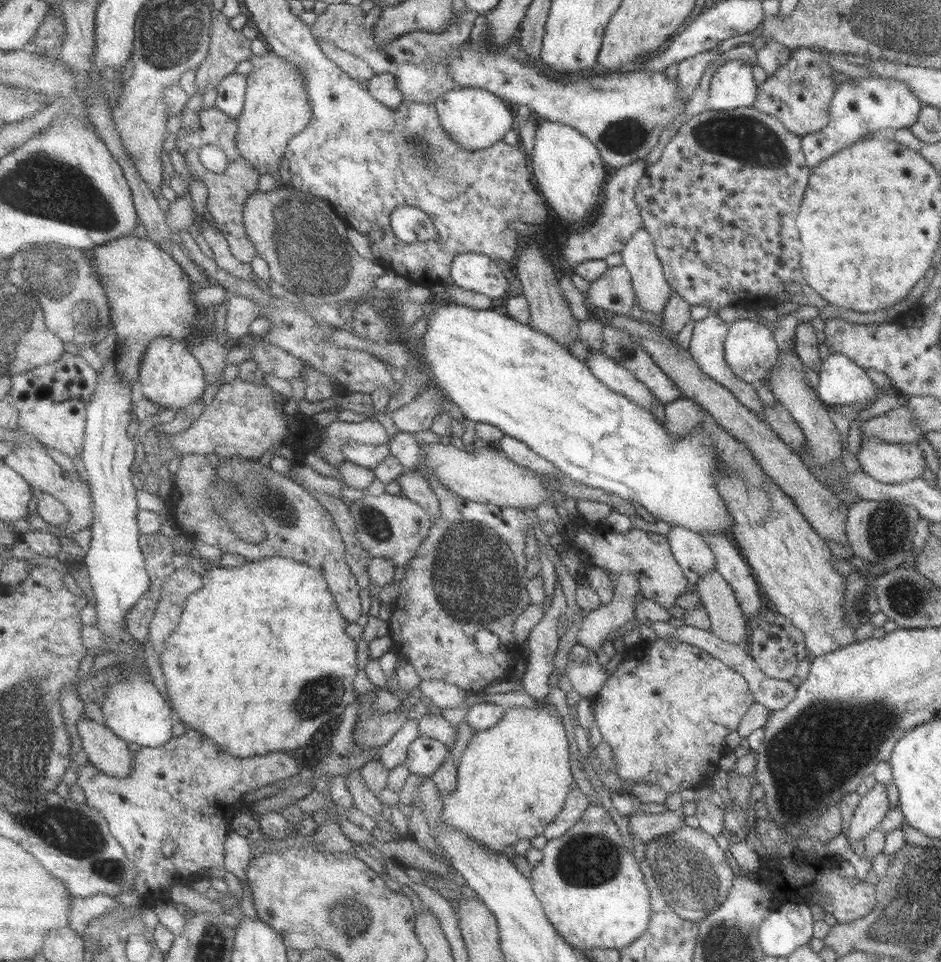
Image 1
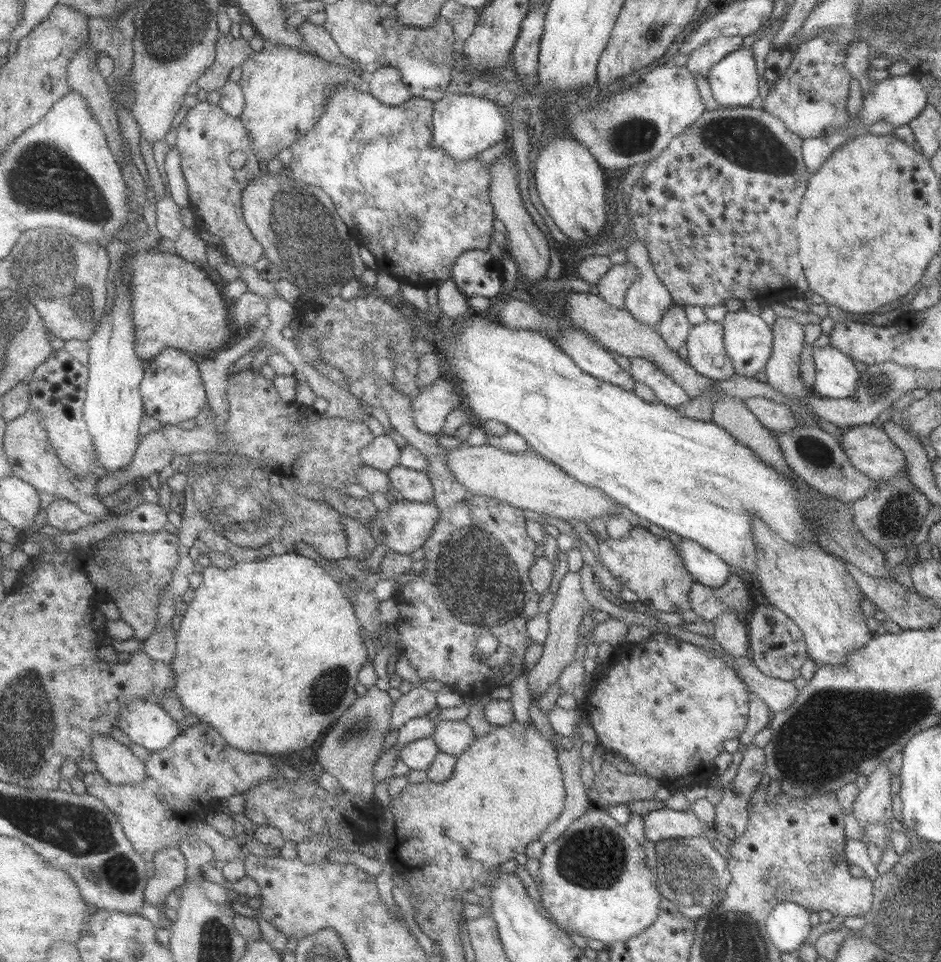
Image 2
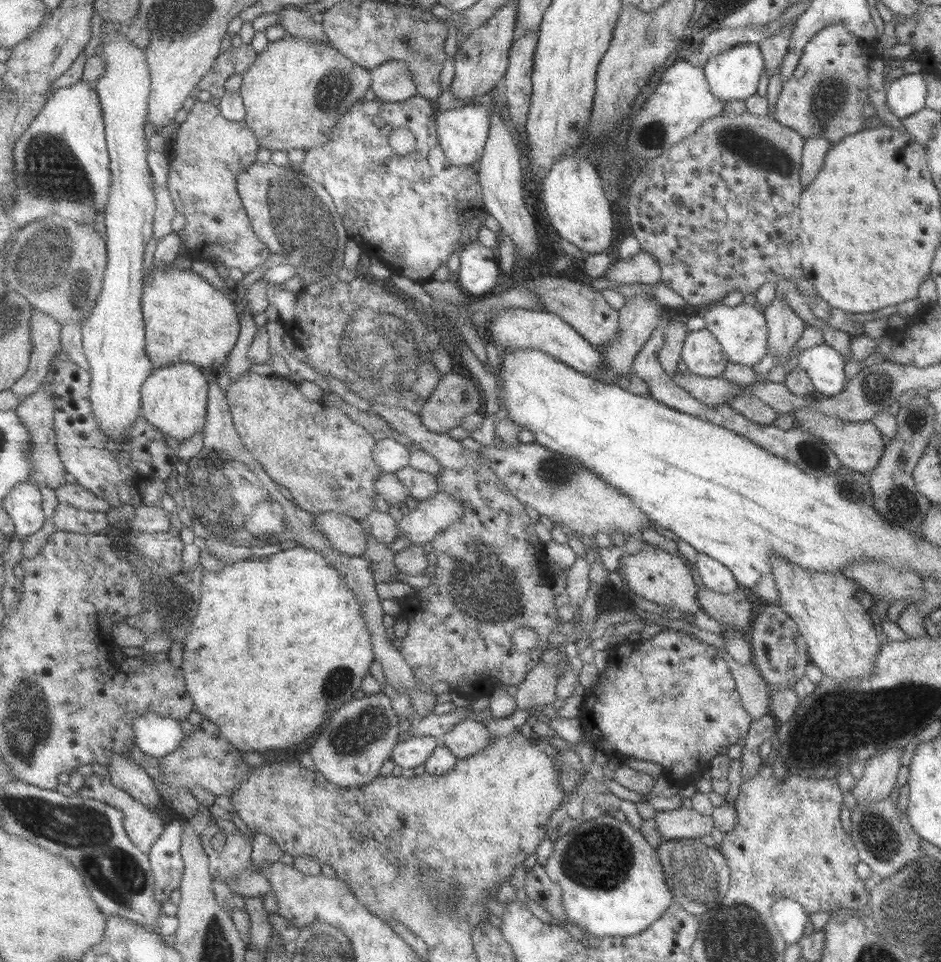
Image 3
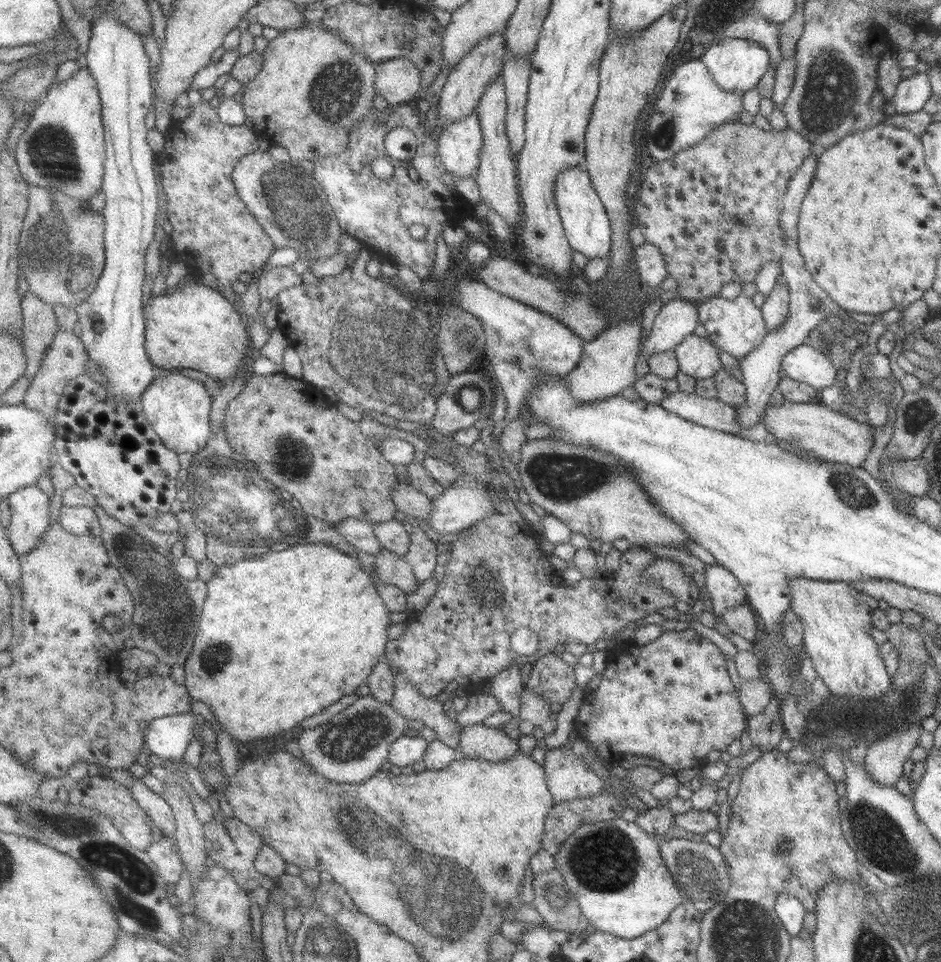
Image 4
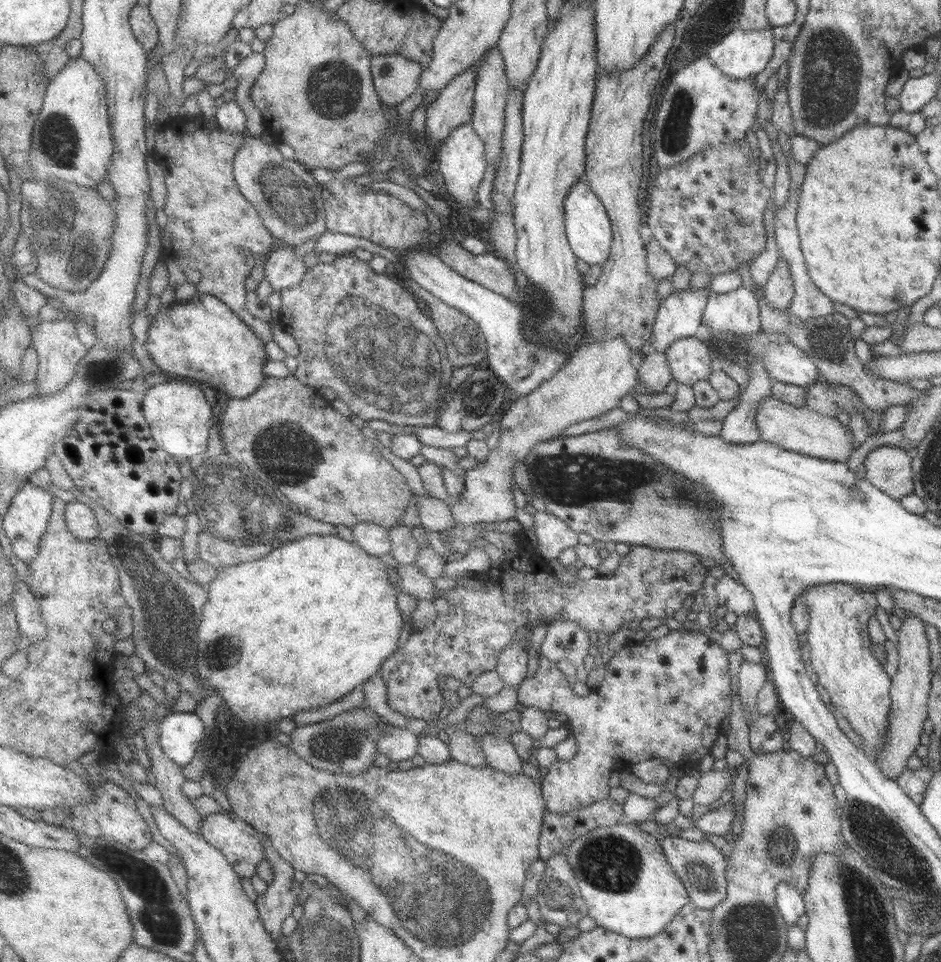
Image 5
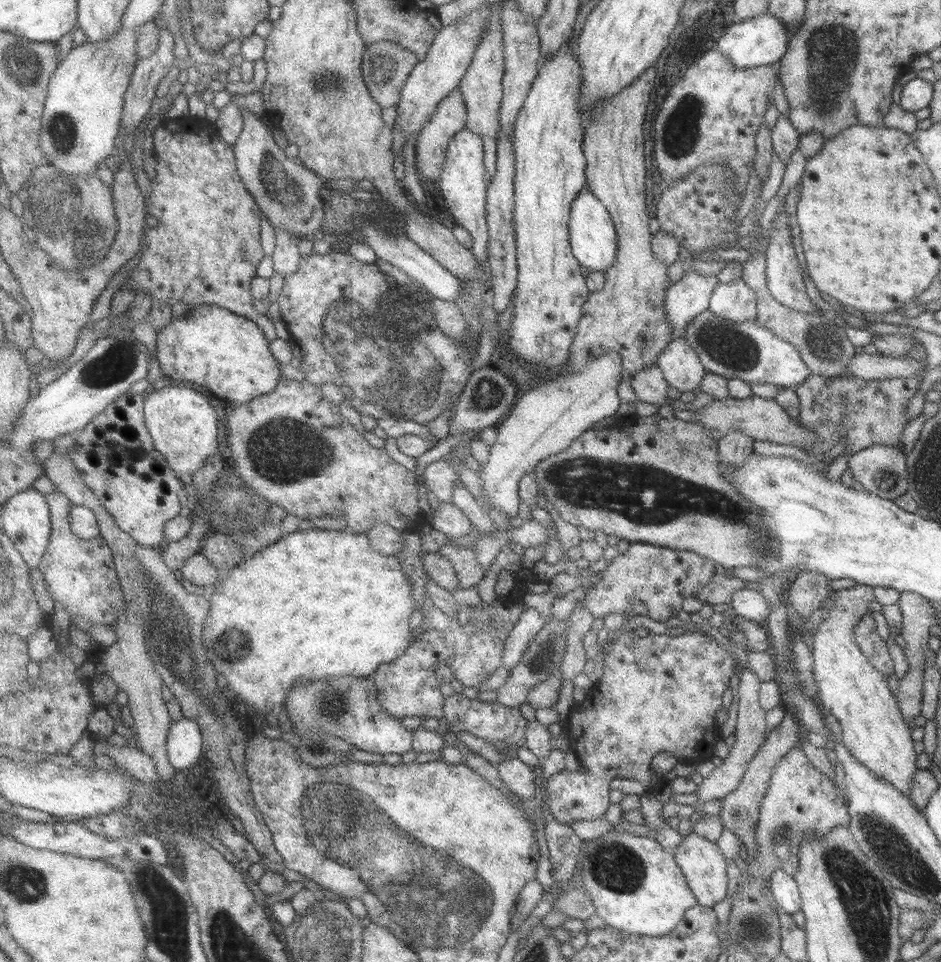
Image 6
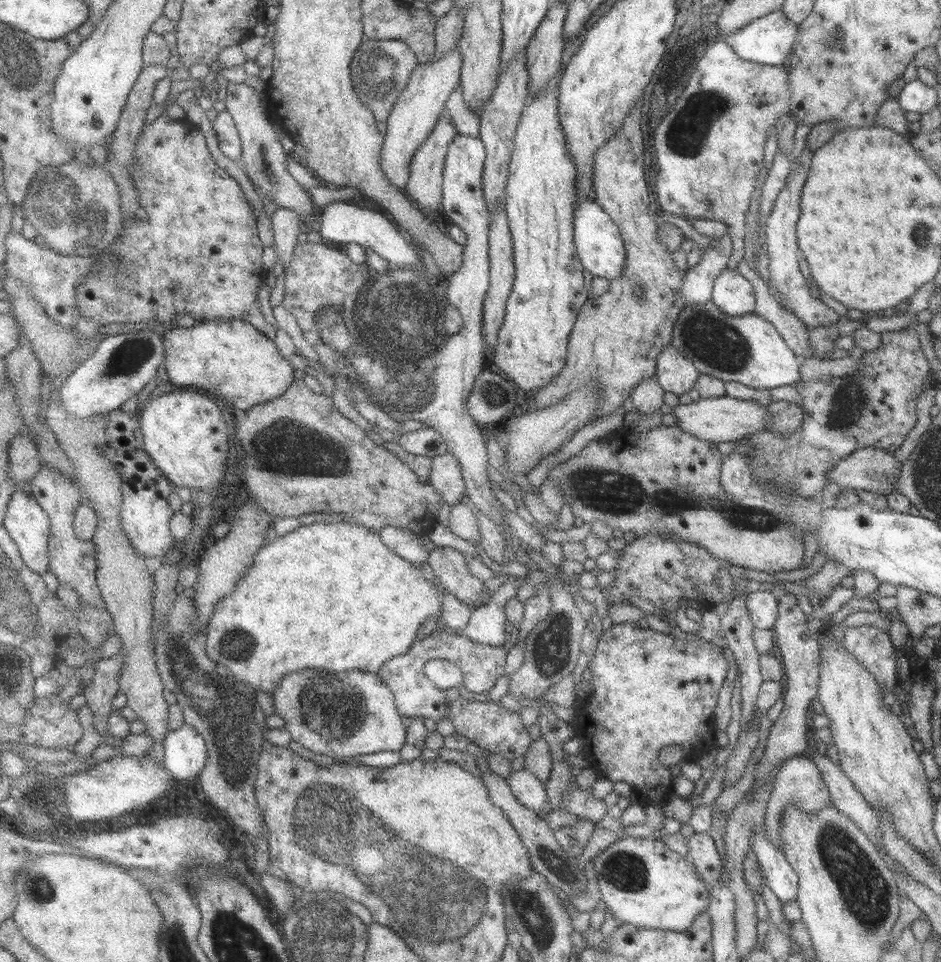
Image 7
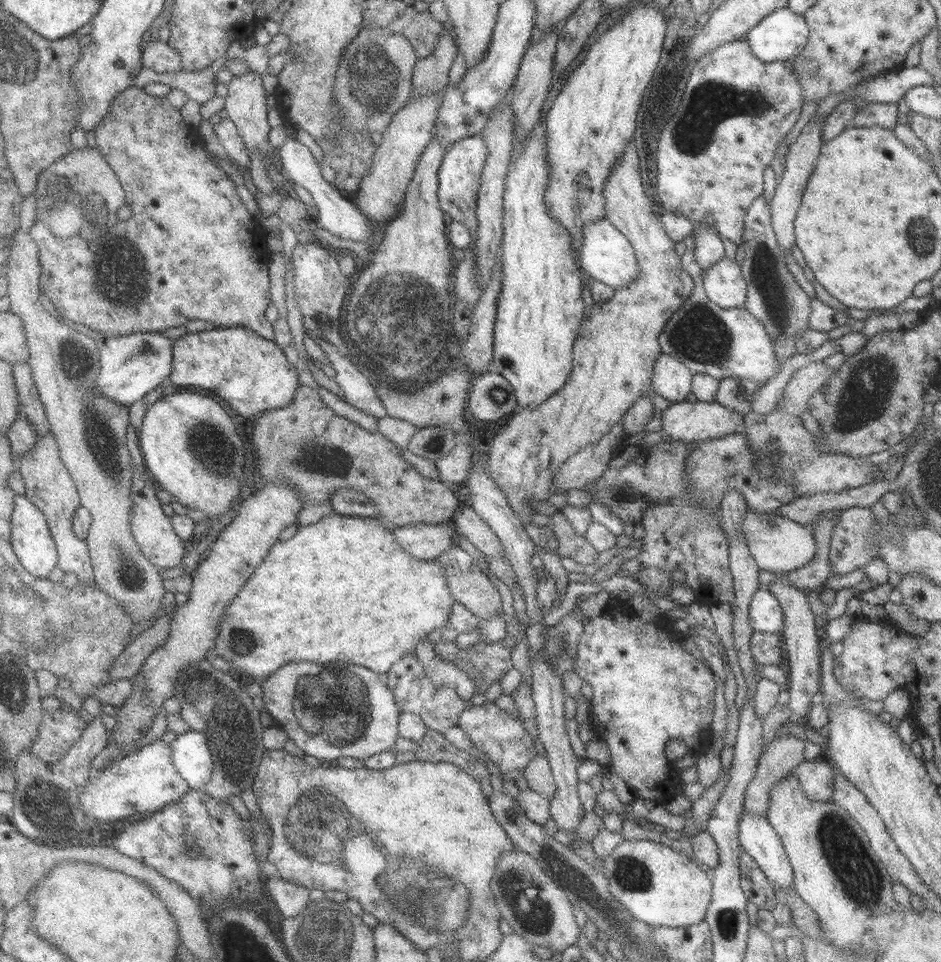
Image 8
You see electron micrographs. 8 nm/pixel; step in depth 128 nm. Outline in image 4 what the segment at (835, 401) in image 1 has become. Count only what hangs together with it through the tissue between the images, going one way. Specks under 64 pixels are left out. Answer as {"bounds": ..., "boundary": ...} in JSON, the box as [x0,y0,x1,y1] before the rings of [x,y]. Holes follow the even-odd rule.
{"bounds":[781,344,837,391],"boundary":[[[807,344],[785,352],[781,368],[786,377],[789,376],[798,383],[809,384],[817,391],[822,391],[827,386],[831,386],[837,371],[837,368],[833,366],[823,352]]]}

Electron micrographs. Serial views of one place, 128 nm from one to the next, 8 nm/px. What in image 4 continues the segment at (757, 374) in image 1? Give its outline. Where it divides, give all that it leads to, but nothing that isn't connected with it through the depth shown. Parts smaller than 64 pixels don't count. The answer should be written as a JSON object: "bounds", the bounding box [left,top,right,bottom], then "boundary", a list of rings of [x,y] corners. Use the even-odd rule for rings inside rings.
{"bounds":[699,293,768,361],"boundary":[[[744,293],[734,300],[714,296],[699,303],[699,323],[706,329],[710,341],[739,361],[762,343],[768,331],[761,308],[755,306],[752,298]]]}

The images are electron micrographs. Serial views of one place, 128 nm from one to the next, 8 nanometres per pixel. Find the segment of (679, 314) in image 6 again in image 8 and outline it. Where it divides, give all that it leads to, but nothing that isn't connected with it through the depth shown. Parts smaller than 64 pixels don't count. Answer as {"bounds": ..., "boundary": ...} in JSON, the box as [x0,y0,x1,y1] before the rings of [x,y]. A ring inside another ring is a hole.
{"bounds":[694,227,725,272],"boundary":[[[702,227],[694,234],[694,255],[702,272],[708,270],[716,261],[724,260],[725,248],[720,234],[714,229]]]}

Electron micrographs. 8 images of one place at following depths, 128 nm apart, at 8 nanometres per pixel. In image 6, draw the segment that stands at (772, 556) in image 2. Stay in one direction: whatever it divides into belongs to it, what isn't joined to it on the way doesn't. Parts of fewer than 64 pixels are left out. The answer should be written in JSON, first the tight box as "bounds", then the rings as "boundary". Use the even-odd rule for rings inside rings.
{"bounds":[811,583,919,796],"boundary":[[[857,583],[848,590],[830,590],[828,597],[822,601],[820,610],[827,611],[824,621],[817,629],[811,629],[814,634],[813,642],[813,678],[817,683],[818,704],[826,706],[831,715],[838,720],[842,730],[839,735],[842,738],[842,745],[847,748],[849,754],[860,764],[863,764],[877,778],[889,782],[896,790],[904,796],[911,796],[913,778],[919,769],[916,760],[918,754],[914,751],[914,740],[911,738],[912,728],[902,716],[897,698],[892,695],[888,679],[881,672],[870,664],[864,656],[860,647],[853,639],[853,630],[864,614],[871,612],[870,605],[875,601],[874,590],[870,586]]]}

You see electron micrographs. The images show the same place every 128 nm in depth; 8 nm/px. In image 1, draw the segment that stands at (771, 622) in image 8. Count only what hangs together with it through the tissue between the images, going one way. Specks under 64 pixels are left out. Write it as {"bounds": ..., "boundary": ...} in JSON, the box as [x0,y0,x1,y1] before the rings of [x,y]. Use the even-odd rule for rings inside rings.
{"bounds":[668,525,717,592],"boundary":[[[680,525],[670,526],[668,535],[671,551],[688,579],[687,592],[692,592],[698,581],[717,567],[716,557],[702,535]]]}

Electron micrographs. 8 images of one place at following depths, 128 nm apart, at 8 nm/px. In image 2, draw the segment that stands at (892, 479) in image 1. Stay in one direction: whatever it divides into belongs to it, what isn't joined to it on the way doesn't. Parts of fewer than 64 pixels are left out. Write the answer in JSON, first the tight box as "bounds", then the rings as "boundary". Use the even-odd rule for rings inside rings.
{"bounds":[838,426,908,482],"boundary":[[[880,426],[843,428],[838,441],[842,451],[848,454],[852,467],[876,482],[896,478],[898,471],[908,469],[904,453]]]}

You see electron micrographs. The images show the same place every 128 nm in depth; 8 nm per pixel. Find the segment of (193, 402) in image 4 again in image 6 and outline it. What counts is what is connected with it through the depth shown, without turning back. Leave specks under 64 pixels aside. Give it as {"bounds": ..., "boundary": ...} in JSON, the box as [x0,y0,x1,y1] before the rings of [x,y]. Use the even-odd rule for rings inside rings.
{"bounds":[146,382,220,475],"boundary":[[[167,382],[164,387],[148,395],[146,403],[147,425],[155,437],[156,449],[166,454],[176,475],[194,475],[206,466],[206,460],[219,454],[220,416],[216,406],[206,394],[193,388],[180,388]]]}

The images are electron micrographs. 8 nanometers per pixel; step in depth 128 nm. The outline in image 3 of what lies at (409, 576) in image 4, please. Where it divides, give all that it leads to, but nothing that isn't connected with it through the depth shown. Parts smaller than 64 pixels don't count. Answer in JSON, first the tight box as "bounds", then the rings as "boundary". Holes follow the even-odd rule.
{"bounds":[367,535,401,583],"boundary":[[[374,535],[369,537],[369,549],[367,556],[373,561],[373,570],[378,583],[389,583],[396,581],[397,574],[401,573],[397,565],[397,552],[394,552],[387,544],[380,542]]]}

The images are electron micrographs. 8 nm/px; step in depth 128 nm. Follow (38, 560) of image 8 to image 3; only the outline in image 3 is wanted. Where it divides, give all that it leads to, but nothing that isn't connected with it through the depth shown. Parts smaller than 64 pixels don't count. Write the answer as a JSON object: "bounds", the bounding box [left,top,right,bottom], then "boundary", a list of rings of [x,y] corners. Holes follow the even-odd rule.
{"bounds":[4,483,51,541],"boundary":[[[36,483],[18,485],[6,500],[4,508],[10,512],[16,524],[13,538],[28,541],[38,532],[51,526],[44,512],[44,494]]]}

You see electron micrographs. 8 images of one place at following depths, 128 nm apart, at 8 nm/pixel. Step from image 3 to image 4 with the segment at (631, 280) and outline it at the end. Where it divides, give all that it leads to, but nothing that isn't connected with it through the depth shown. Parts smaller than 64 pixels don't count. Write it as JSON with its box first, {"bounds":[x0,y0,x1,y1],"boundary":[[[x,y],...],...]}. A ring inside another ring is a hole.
{"bounds":[636,242,669,290],"boundary":[[[645,242],[636,248],[636,274],[645,289],[657,290],[669,276],[666,262],[659,248]]]}

